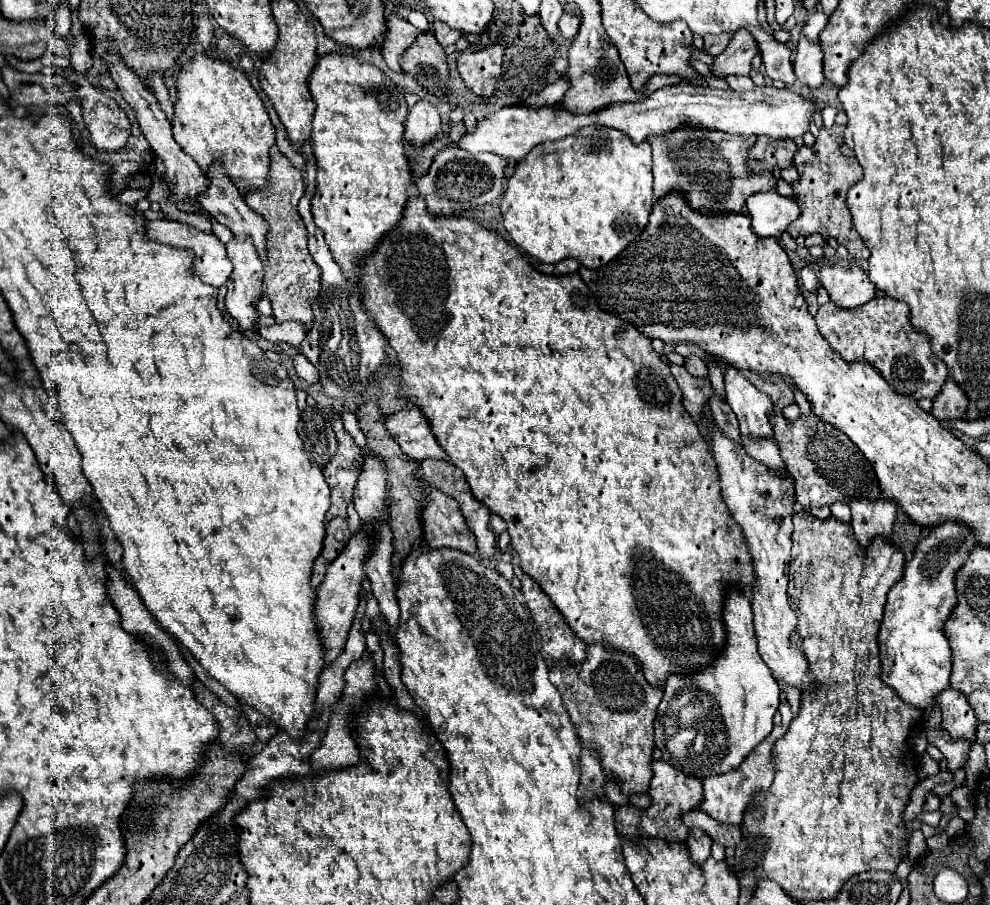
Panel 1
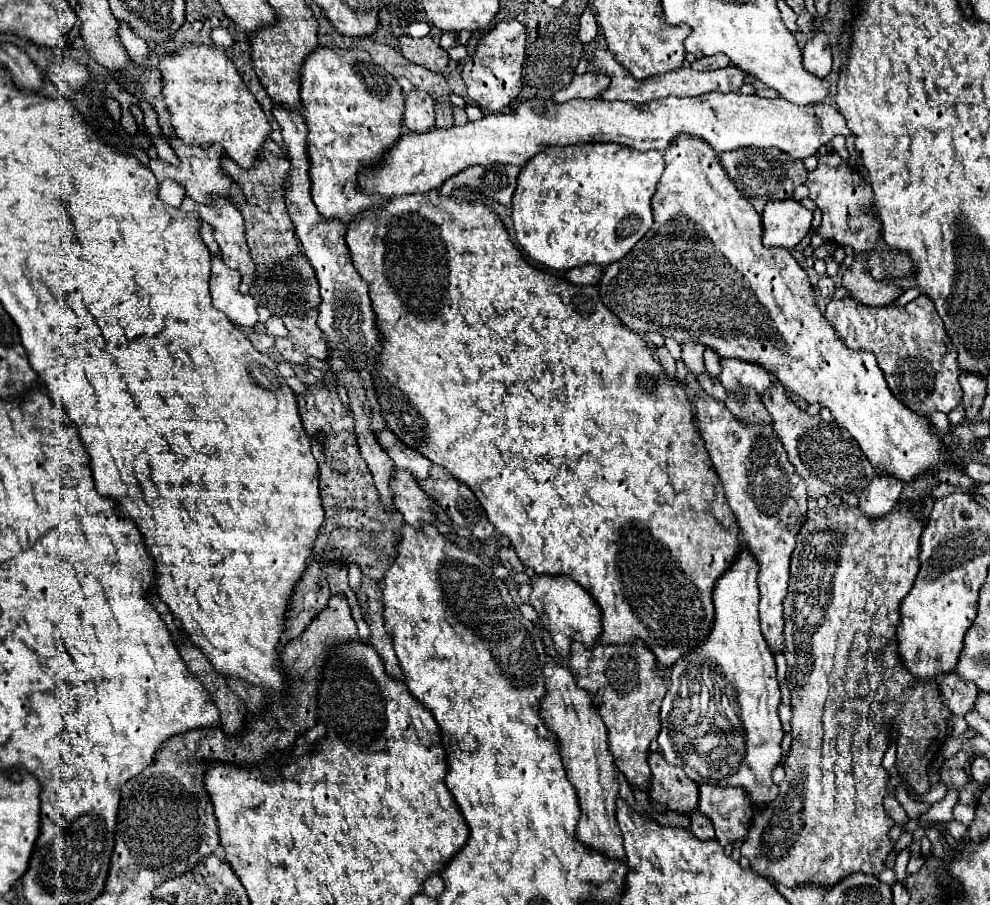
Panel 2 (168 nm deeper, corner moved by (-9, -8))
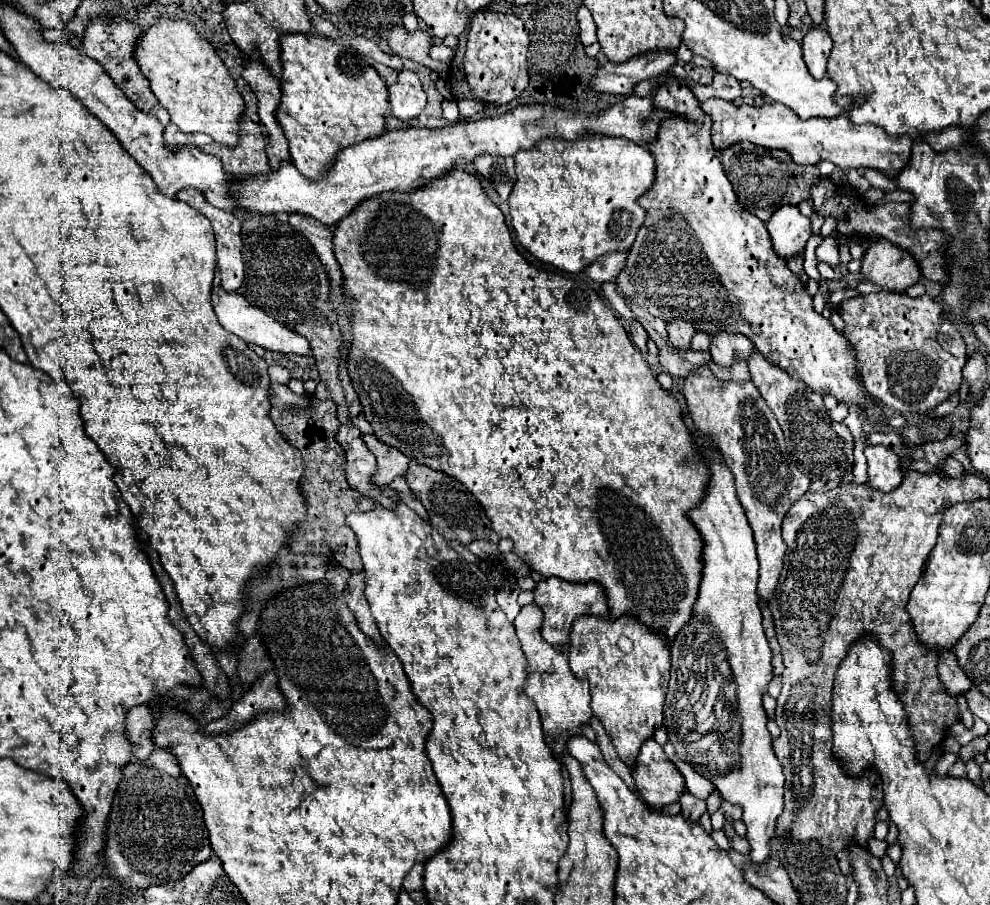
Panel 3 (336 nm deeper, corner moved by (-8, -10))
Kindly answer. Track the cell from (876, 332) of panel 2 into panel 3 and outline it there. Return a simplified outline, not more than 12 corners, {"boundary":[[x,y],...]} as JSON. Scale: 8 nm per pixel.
{"boundary":[[844,301],[866,391],[902,415],[960,389],[966,343],[938,301]]}

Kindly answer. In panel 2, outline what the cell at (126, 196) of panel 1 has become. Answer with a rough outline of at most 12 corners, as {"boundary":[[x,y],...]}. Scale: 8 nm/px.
{"boundary":[[221,145],[171,147],[181,165],[153,159],[157,183],[185,187],[197,203],[213,195],[245,201],[239,185],[221,169]]}

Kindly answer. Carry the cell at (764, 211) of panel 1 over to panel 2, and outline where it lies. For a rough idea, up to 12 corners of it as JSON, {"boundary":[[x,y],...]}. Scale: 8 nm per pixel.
{"boundary":[[795,199],[763,209],[763,245],[793,249],[811,229]]}

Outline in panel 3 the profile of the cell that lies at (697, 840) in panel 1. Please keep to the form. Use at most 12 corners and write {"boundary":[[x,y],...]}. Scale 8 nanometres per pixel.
{"boundary":[[688,791],[680,797],[684,817],[698,821],[706,811],[706,801]]}

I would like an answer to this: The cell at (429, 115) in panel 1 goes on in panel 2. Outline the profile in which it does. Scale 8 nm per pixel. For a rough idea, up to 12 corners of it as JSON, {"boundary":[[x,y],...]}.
{"boundary":[[423,89],[405,95],[405,127],[435,129],[433,99]]}

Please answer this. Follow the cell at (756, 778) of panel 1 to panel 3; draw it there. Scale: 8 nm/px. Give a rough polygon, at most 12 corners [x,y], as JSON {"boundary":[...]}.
{"boundary":[[672,743],[664,744],[668,759],[686,779],[686,789],[698,799],[708,799],[712,783],[678,759]]}

